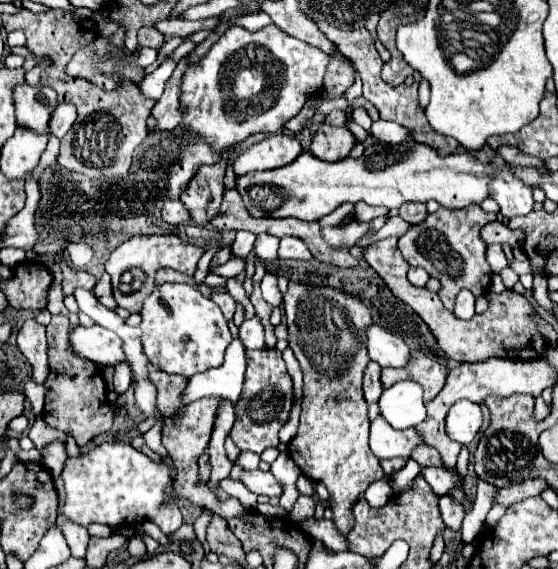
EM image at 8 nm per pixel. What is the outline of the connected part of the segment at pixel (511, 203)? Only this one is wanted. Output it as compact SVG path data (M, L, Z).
M495 152L489 164L495 164L493 178L489 182L489 196L499 204L501 214L505 218L529 214L533 210L531 186L527 186L513 174L513 170L499 152Z

